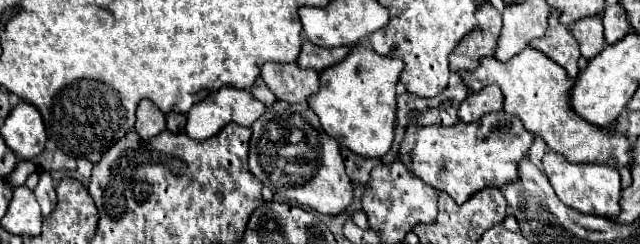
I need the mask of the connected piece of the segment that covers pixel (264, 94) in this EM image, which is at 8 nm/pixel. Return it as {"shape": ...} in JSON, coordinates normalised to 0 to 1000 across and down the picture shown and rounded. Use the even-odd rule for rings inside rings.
{"shape":[[[402,320],[398,328],[398,344],[392,352],[392,369],[389,369],[405,418],[411,418],[414,434],[420,434],[420,426],[427,426],[430,418],[430,393],[427,393],[427,377],[414,352],[414,336],[408,328],[408,320]]]}

